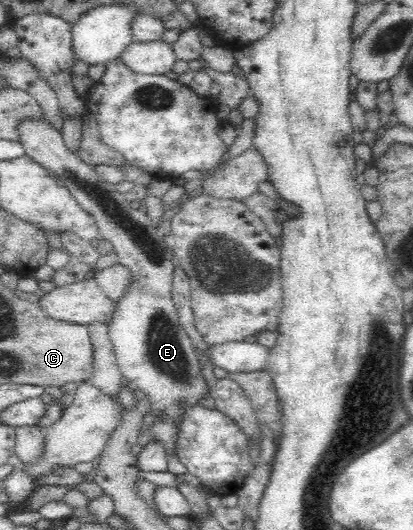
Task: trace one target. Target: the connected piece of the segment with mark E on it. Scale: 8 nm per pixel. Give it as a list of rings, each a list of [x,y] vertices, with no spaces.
[[[31,118],[23,120],[20,123],[20,142],[25,148],[25,156],[34,159],[64,182],[71,196],[77,200],[77,204],[97,222],[101,238],[105,238],[105,241],[111,244],[112,251],[117,254],[117,263],[131,272],[131,281],[125,287],[123,297],[114,303],[113,317],[108,323],[109,342],[113,346],[117,366],[125,381],[131,382],[137,386],[137,389],[147,394],[152,403],[150,408],[152,411],[158,411],[160,415],[169,419],[166,422],[163,420],[155,422],[151,427],[151,437],[154,441],[163,442],[167,454],[170,454],[176,449],[174,446],[185,407],[197,404],[197,401],[210,391],[205,379],[201,377],[201,365],[197,360],[195,348],[192,347],[189,336],[180,324],[178,309],[172,300],[174,248],[170,240],[161,235],[161,230],[154,226],[147,213],[141,212],[136,205],[127,202],[125,196],[115,188],[115,184],[103,181],[94,166],[81,161],[80,157],[67,149],[61,132],[57,132],[47,120],[31,120]]]

